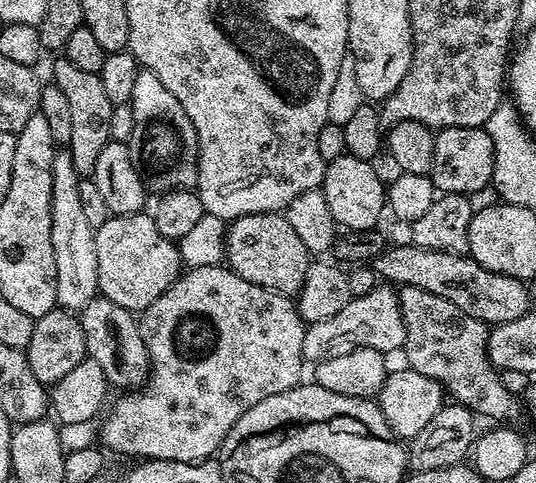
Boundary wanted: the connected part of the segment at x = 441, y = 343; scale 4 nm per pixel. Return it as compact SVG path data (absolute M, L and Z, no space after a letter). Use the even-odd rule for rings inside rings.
M406 286L399 290L400 310L406 327L406 339L402 356L405 357L407 368L418 371L418 375L426 375L443 385L450 394L453 402L465 405L473 414L489 417L492 423L508 423L516 413L517 394L506 391L502 387L502 379L497 369L492 366L488 358L489 326L484 322L474 319L474 315L466 315L450 303L450 299L439 298L429 291L419 290L418 287Z

